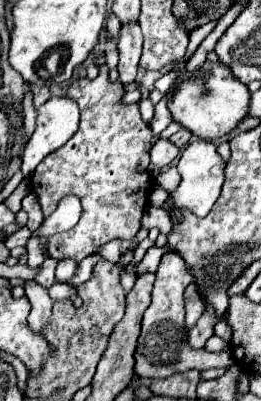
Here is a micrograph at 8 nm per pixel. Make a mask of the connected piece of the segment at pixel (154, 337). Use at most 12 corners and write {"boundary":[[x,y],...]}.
{"boundary":[[178,252],[156,270],[136,374],[228,368],[230,352],[194,350],[184,332],[192,282]]}

